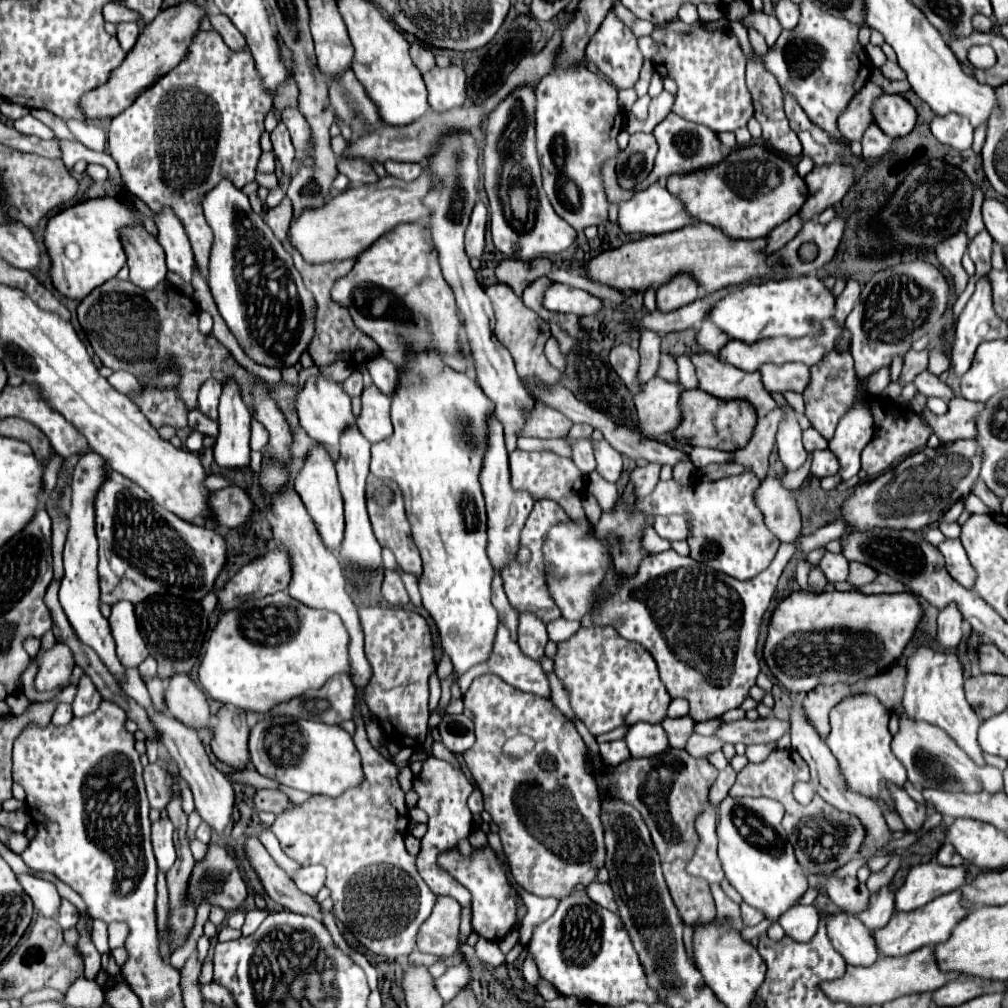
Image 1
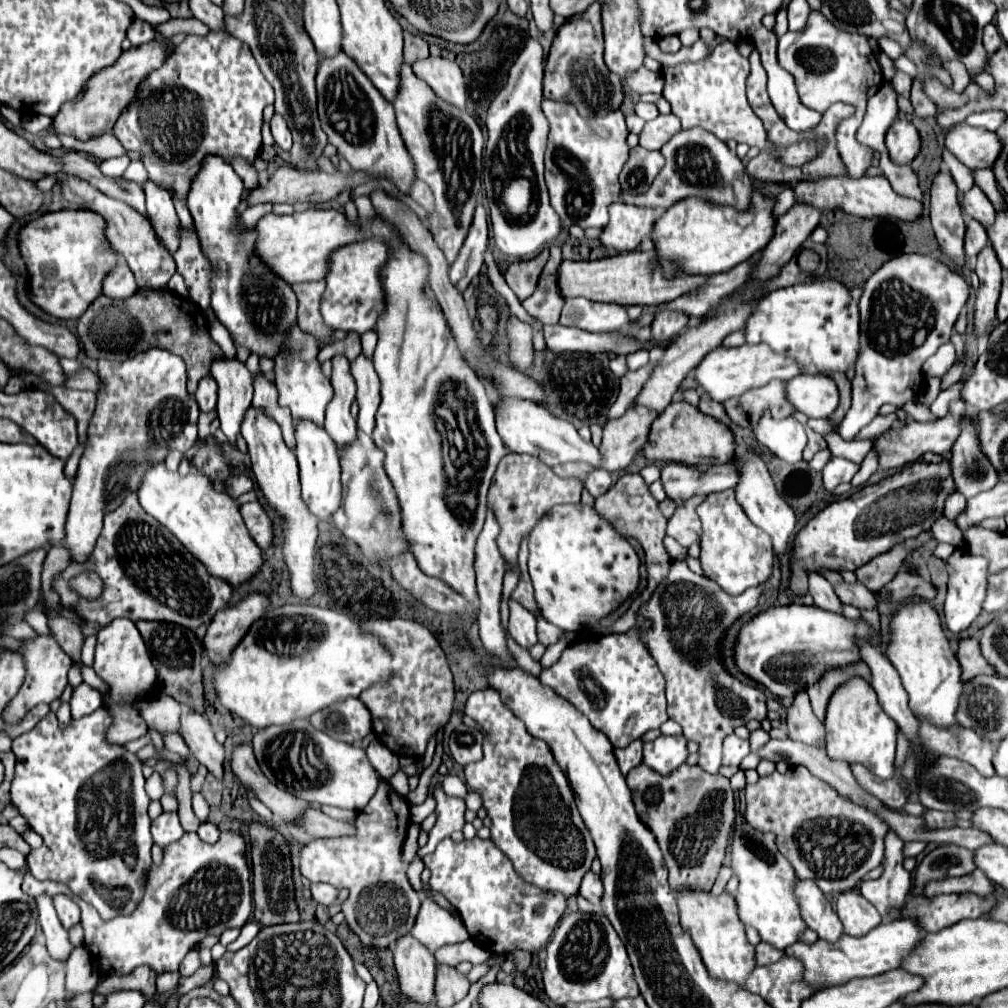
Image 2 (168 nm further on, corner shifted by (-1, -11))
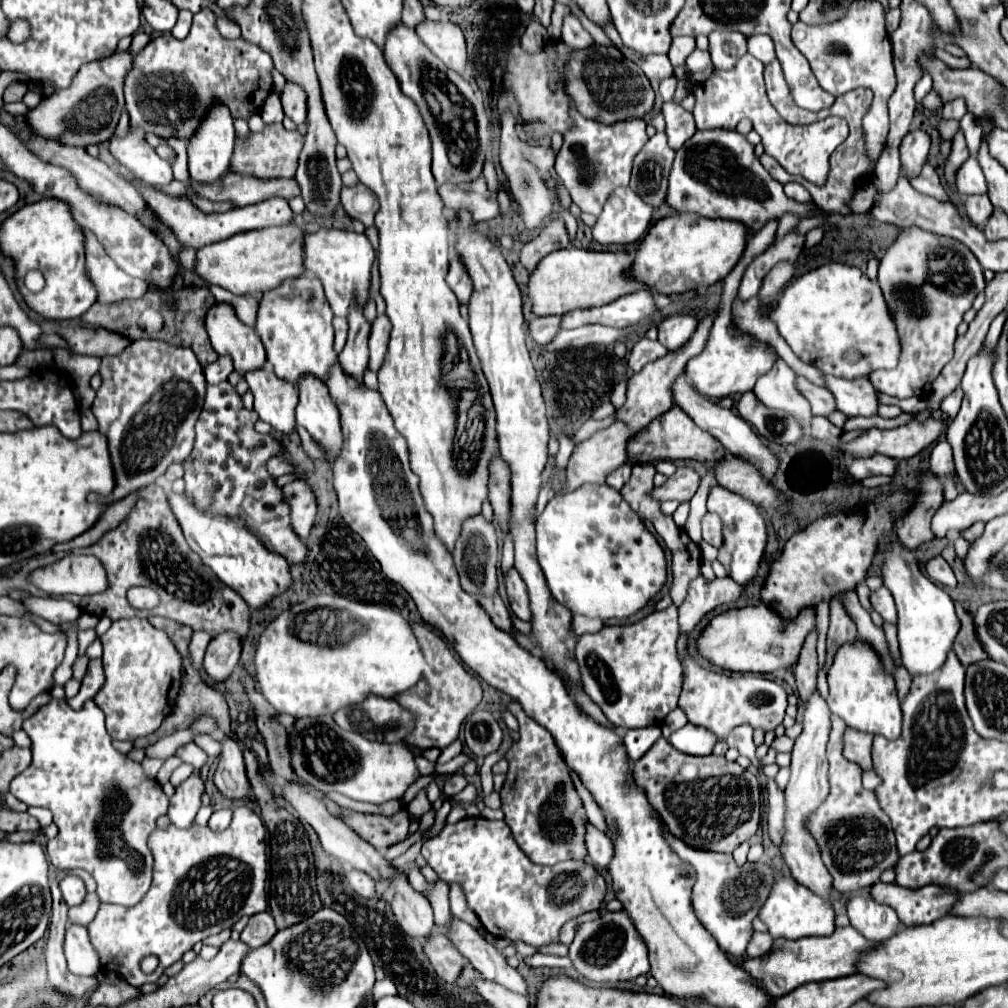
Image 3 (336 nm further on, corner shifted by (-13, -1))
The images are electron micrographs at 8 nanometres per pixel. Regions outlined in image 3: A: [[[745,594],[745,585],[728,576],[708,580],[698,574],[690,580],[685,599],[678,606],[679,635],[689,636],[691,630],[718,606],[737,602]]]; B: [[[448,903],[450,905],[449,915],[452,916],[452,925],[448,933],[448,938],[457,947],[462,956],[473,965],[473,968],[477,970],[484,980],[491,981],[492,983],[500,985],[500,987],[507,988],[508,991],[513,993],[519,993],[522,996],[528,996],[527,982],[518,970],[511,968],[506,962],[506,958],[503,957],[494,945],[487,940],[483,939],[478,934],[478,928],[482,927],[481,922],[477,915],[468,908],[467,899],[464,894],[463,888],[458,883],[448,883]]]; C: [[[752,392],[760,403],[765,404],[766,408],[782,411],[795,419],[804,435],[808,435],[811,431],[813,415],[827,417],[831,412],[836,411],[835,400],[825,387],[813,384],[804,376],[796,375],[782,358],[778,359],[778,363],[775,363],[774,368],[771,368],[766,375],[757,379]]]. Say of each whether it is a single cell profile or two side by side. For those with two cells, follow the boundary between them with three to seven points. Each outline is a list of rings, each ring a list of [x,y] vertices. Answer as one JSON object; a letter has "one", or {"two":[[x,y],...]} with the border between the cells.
{"A":"one","B":{"two":[[452,917],[464,920],[477,929]]},"C":{"two":[[796,375],[794,377],[794,385],[807,400],[813,414]]}}

